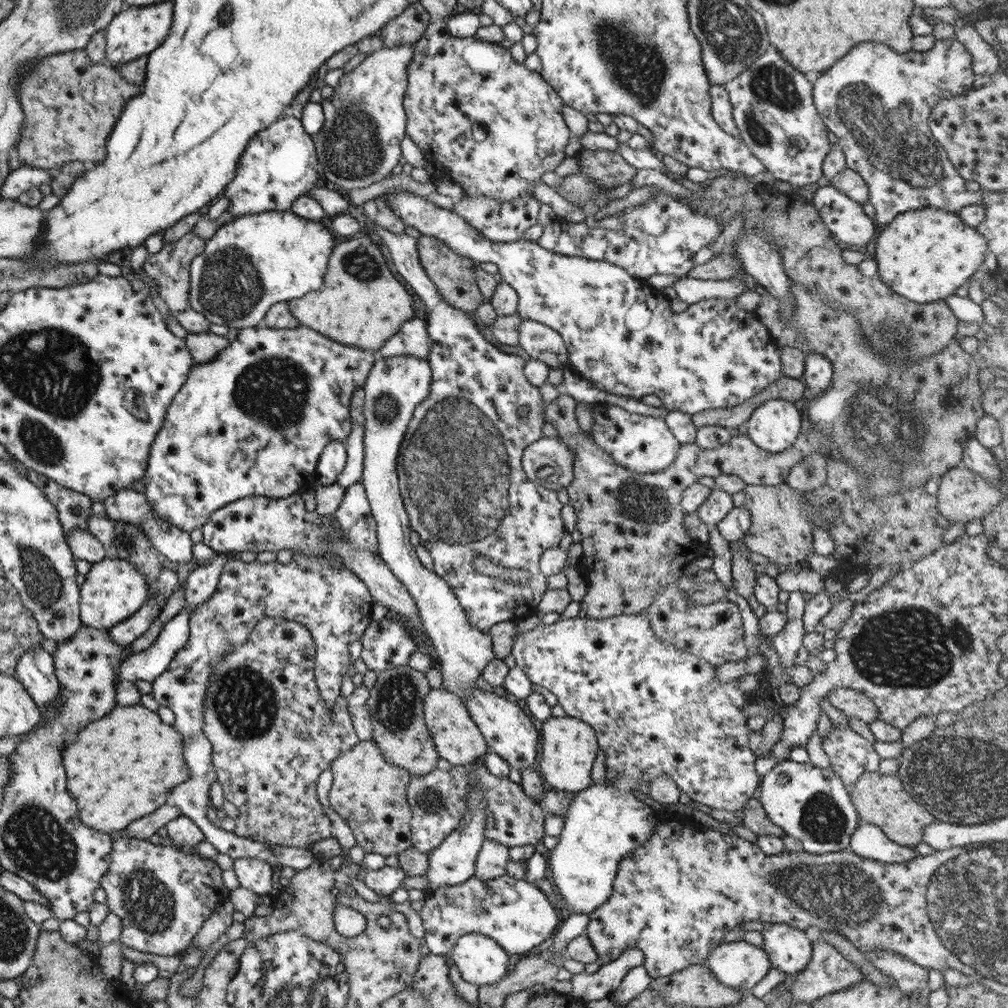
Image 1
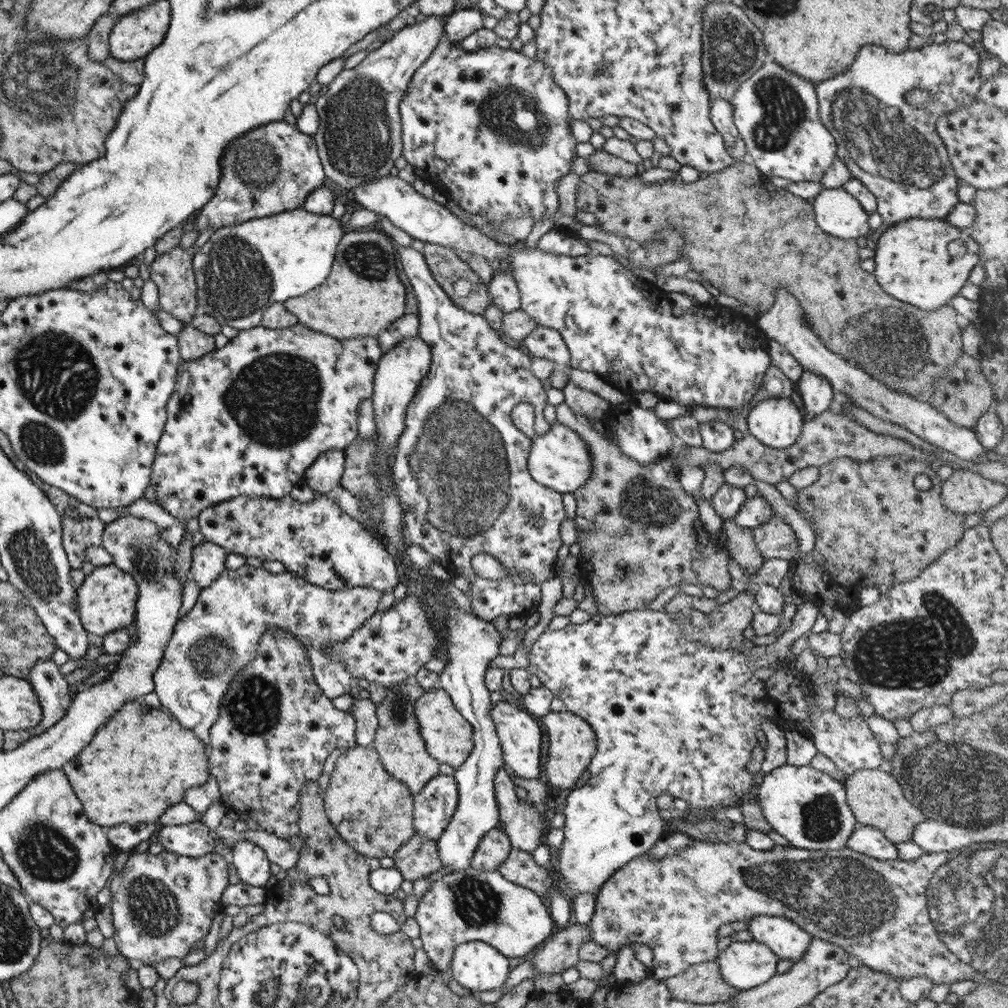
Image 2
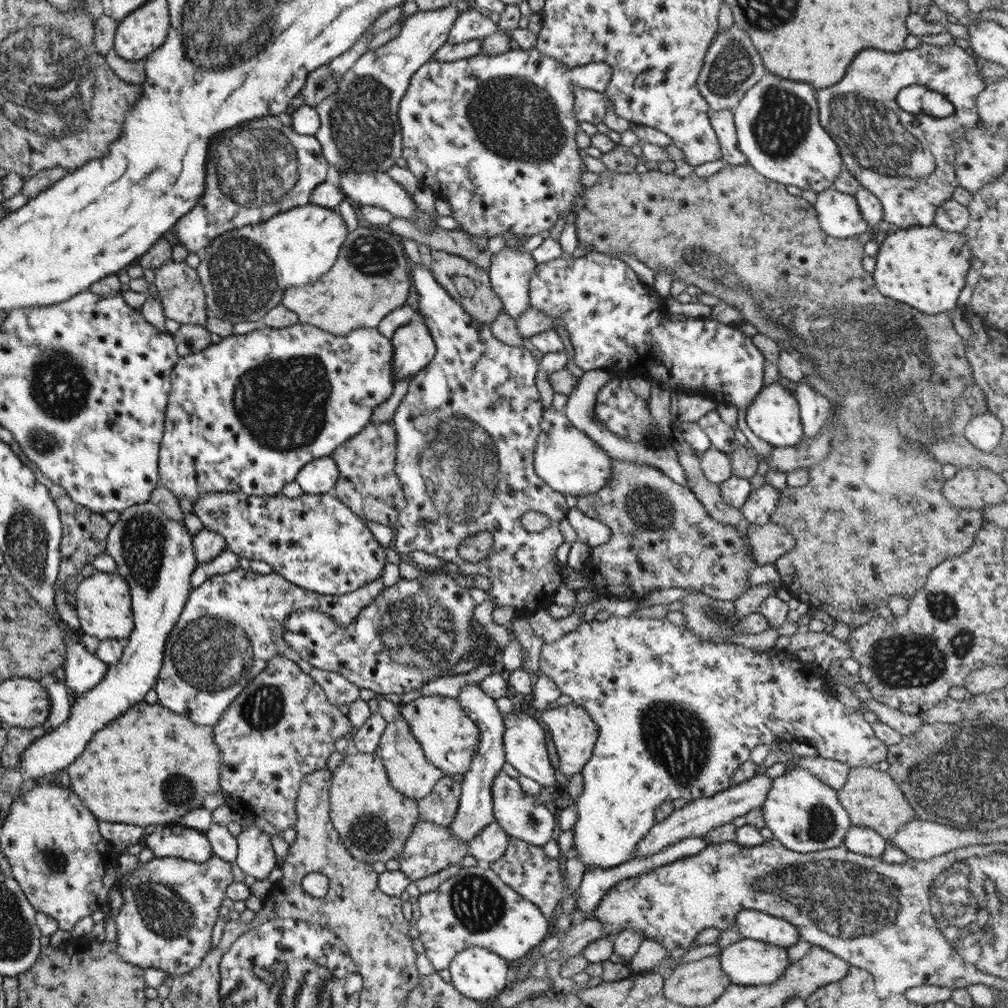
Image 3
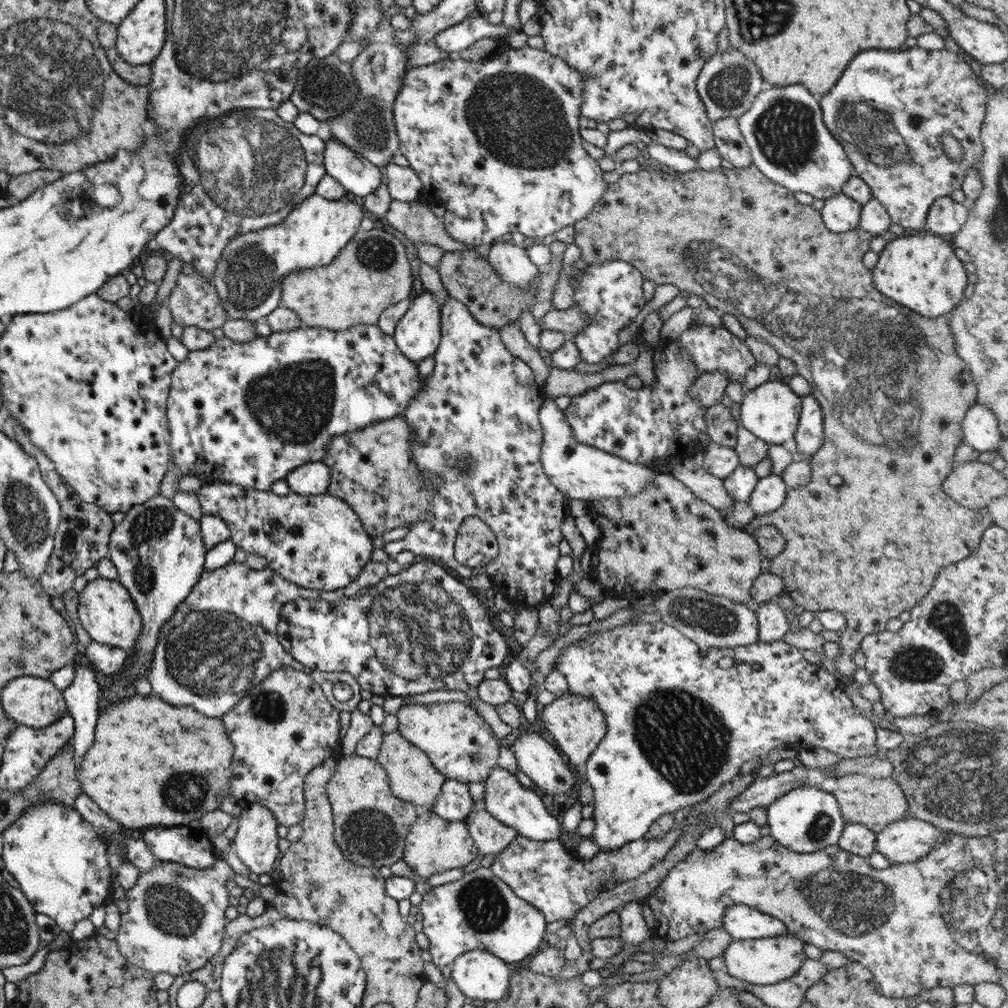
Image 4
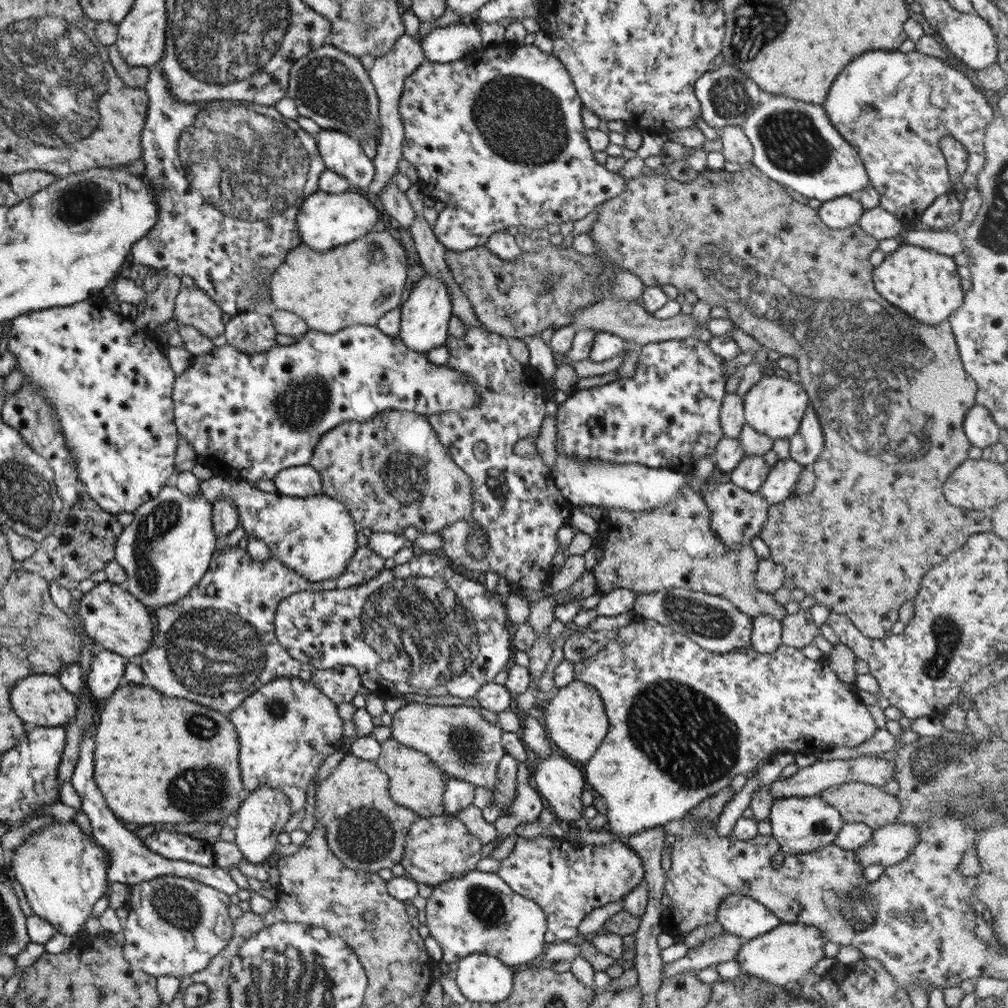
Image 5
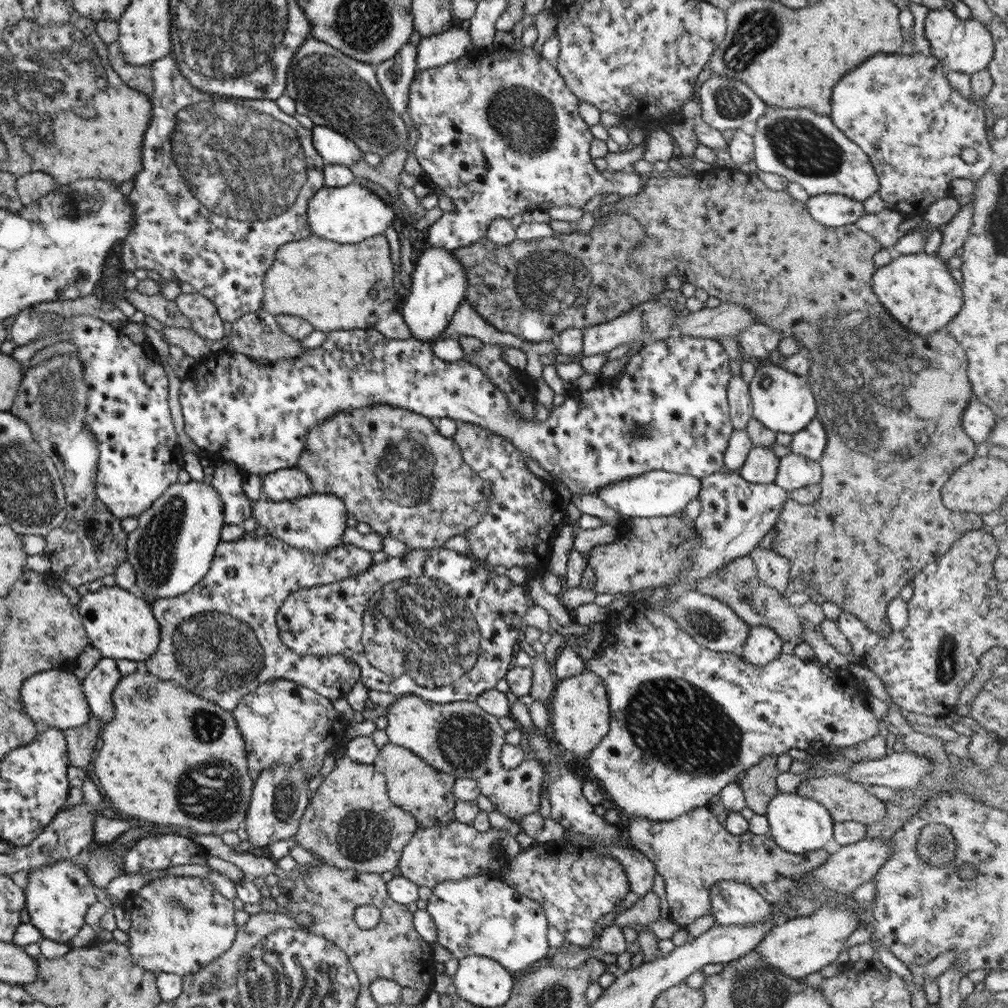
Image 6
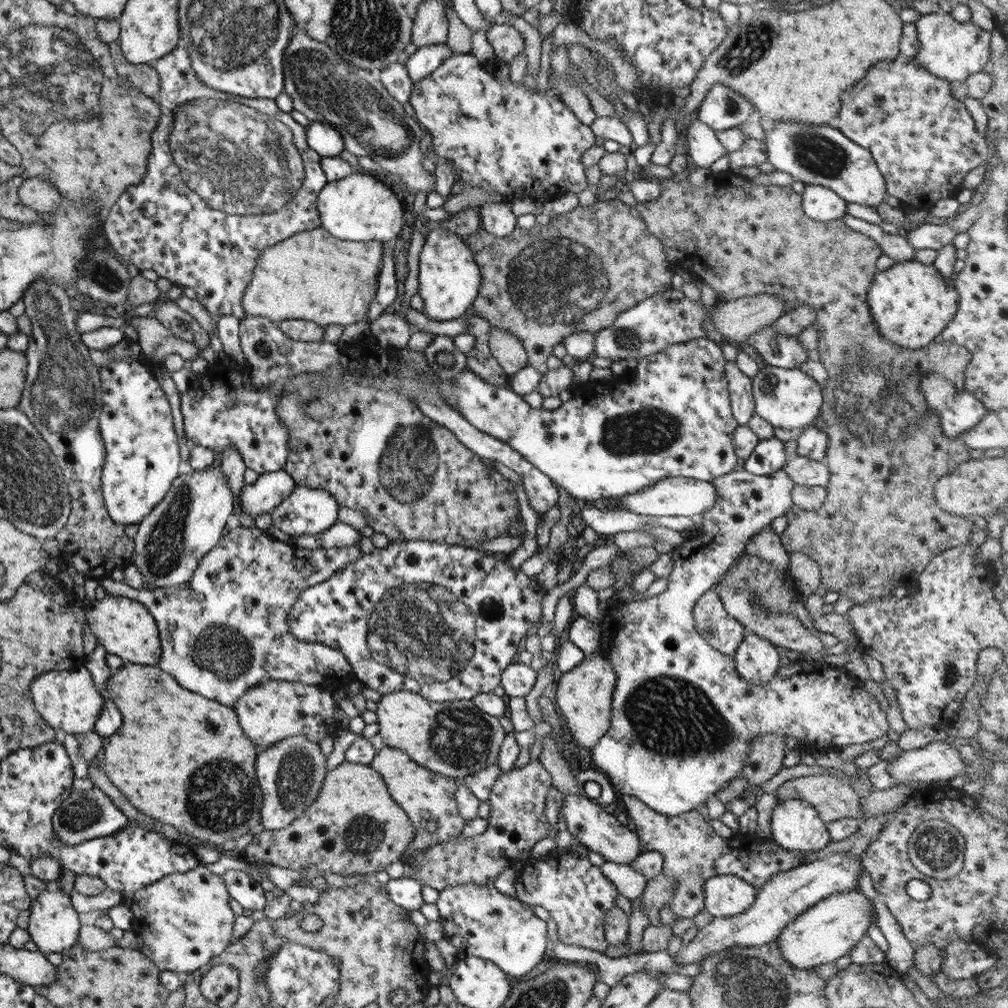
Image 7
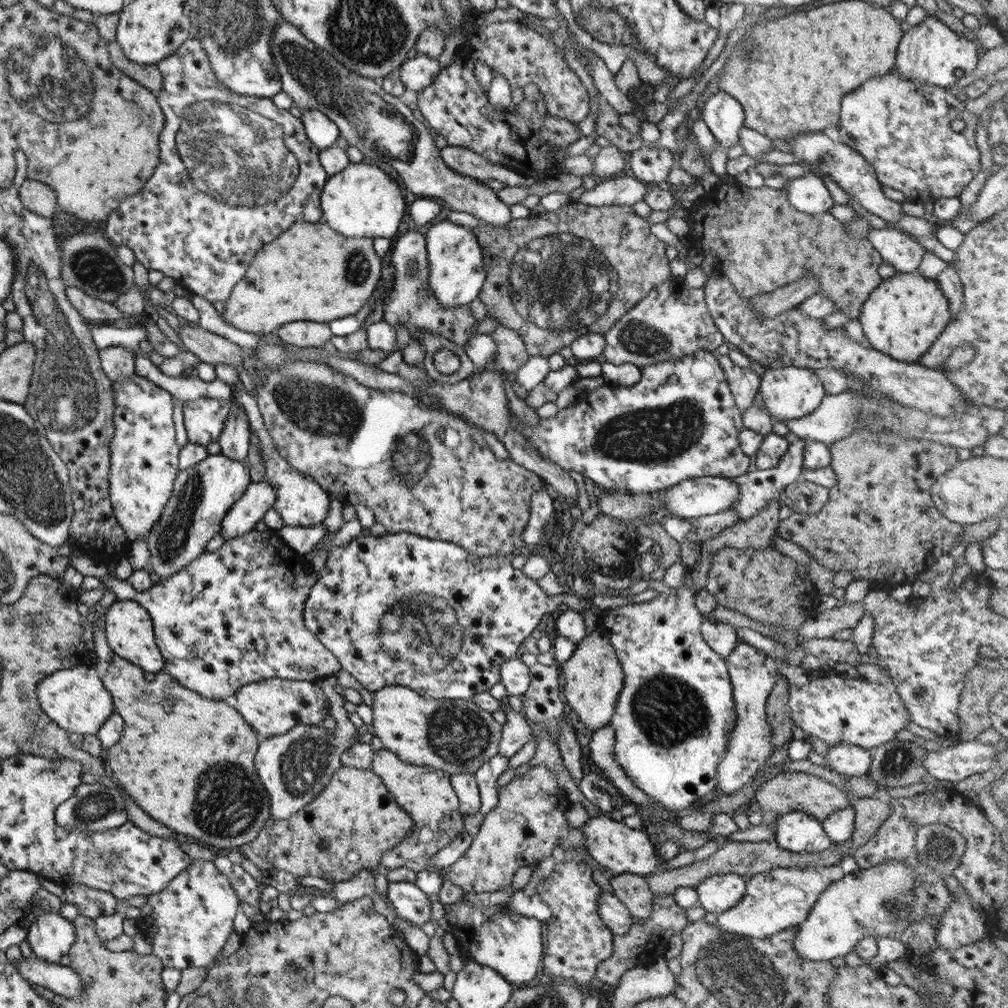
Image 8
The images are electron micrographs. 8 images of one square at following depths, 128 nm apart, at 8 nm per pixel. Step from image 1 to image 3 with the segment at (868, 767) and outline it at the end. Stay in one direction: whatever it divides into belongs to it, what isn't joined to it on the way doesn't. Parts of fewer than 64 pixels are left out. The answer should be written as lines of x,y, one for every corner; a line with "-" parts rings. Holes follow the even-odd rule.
632,613
627,616
609,616
605,621
592,619
578,624
561,639
543,644
537,662
539,662
539,672
557,685
560,694
569,696
571,703
585,709
598,728
598,737
591,756
580,770
584,785
581,795
573,803
577,806
577,820
570,828
573,829
571,855
579,859
585,870
587,867
599,867
601,870
615,868
633,858
636,844
654,825
654,812
662,802
675,800
675,798
683,798
689,802
712,797
715,793
724,791
731,786
730,780
733,772
749,758
749,752
759,744
772,744
775,740
788,743
804,740
815,748
821,758
848,764
850,768
871,766
876,762
886,760
887,746
874,735
871,725
863,720
860,712
848,709
833,696
830,688
827,687
826,671
819,670
815,662
804,663
793,654
779,651
777,648
761,652
733,643
702,640
685,627
672,624
666,618
639,618

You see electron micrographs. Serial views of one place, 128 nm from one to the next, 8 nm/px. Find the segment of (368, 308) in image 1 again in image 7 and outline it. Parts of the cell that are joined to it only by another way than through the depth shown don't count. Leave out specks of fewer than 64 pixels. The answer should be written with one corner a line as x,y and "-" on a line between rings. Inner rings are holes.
321,227
288,236
259,253
251,271
250,281
242,292
240,305
243,317
262,316
276,324
287,319
308,320
322,327
327,325
345,327
359,321
367,322
366,312
377,290
381,257
381,241
339,240

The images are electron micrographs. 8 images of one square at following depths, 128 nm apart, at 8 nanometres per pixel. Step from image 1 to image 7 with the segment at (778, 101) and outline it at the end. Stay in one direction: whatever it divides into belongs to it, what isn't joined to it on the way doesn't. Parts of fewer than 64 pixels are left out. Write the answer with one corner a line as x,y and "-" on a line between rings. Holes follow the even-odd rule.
776,120
770,131
764,134
766,146
766,162
774,166
775,171
787,172
793,180
805,183
818,184
835,192
843,201
862,204
873,209
886,201
885,183
879,169
873,162
868,150
851,142
843,136
835,126
825,124
805,124
803,122
791,122
790,120

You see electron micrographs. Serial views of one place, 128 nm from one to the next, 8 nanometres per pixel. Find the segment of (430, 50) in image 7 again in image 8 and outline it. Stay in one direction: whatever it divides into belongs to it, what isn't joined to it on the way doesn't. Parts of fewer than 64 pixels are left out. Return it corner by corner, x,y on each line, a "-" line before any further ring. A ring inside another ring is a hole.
417,54
414,58
405,59
397,69
404,90
415,93
433,82
440,66
437,59

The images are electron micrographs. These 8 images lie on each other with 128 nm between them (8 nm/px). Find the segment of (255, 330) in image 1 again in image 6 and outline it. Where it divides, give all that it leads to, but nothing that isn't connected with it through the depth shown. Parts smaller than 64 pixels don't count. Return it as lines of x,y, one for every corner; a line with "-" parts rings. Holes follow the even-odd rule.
374,328
365,329
349,329
349,330
332,330
326,333
326,338
321,346
304,350
295,358
287,358
278,360
278,362
269,362
268,364
258,364
253,362
248,356
236,353
235,351
226,352
220,350
211,353
205,358
200,358
193,365
190,374
188,374
179,386
179,406
183,416
183,431
189,436
191,442
199,450
205,450
209,454
209,458
214,460
214,464
221,462
229,462
237,468
237,470
245,470
248,474
256,474
258,477
281,470
283,468
291,468
297,464
297,460
301,458
301,452
305,446
306,433
313,430
319,422
325,422
327,418
335,416
340,412
351,412
352,410
363,410
371,408
371,406
383,404
394,408
409,410
415,414
419,414
429,420
437,421
441,418
448,418
455,422
470,423
479,427
483,427
493,434
498,434
506,438
511,445
517,449
524,457
531,457
532,461
537,462
539,467
545,472
549,472
553,478
556,478
567,488
570,494
596,494
598,488
617,482
618,480
627,480
632,476
650,472
653,470
661,470
664,472
675,474
687,474
698,479
702,479
709,474
718,473
723,470
723,454
728,445
730,435
734,432
729,422
729,414
726,400
726,389
731,374
729,373
728,358
723,346
716,340
711,338
699,338
690,336
670,336
663,340
647,343
640,349
632,352
630,358
635,358
635,366
633,366
633,374
623,370
621,376
617,376
617,382
613,380
611,384
603,386
603,388
595,388
589,392
578,392
575,398
565,397
563,403
551,409
547,419
541,424
535,420
523,420
519,414
515,414
515,410
509,408
507,400
503,398
503,394
499,392
488,381
488,378
477,368
461,357
453,362
445,362
437,358
432,353
431,342
421,342
409,336
407,339
399,340
383,336

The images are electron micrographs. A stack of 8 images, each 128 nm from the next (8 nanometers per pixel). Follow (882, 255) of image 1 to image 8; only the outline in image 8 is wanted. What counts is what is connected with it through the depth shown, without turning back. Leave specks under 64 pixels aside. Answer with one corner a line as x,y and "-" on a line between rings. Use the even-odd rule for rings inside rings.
896,271
890,278
882,280
862,302
858,310
858,321
867,338
870,348
890,356
893,360
916,363
924,352
931,346
931,343
941,334
941,331
949,323
950,312
948,302
938,289
935,279
925,278
914,272

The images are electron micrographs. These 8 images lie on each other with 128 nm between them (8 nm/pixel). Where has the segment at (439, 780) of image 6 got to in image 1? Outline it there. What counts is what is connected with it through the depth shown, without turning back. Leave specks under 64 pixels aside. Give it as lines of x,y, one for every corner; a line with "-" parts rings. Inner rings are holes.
397,666
377,673
375,684
368,689
368,706
372,724
372,741
378,746
385,762
400,766
410,776
423,776
435,770
438,754
422,717
422,700
429,692
425,672
409,666

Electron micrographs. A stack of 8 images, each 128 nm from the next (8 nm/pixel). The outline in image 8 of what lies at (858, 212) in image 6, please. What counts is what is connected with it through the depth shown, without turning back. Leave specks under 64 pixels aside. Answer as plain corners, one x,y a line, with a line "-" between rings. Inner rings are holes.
806,172
804,175
786,179
783,190
787,193
787,201
791,206
802,213
822,213
831,208
833,201
827,188
817,174

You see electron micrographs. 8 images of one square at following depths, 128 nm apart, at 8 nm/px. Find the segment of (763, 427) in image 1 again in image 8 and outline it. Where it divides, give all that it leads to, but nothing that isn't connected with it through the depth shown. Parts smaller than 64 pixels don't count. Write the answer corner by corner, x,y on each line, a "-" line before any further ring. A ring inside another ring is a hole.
794,366
775,369
766,368
759,376
758,393
763,398
763,410
774,421
793,420
811,414
826,395
816,374
806,368

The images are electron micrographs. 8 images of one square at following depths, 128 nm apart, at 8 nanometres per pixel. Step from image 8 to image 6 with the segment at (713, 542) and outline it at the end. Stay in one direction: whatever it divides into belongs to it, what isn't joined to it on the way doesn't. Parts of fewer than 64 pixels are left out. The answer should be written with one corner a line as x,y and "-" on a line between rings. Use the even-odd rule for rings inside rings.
755,545
747,555
755,565
759,580
764,585
784,594
785,586
790,579
789,561
771,549
761,548
758,545

